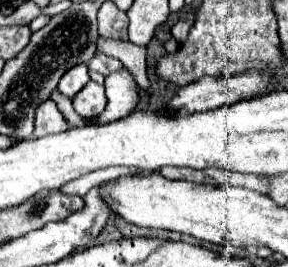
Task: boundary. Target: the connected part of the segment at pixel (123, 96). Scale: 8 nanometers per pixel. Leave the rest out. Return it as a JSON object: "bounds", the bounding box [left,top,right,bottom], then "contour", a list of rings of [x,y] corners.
{"bounds":[93,69,139,125],"contour":[[[127,69],[111,73],[105,77],[105,91],[109,95],[105,111],[93,121],[93,125],[105,125],[109,121],[119,121],[133,113],[139,105],[139,87]]]}

